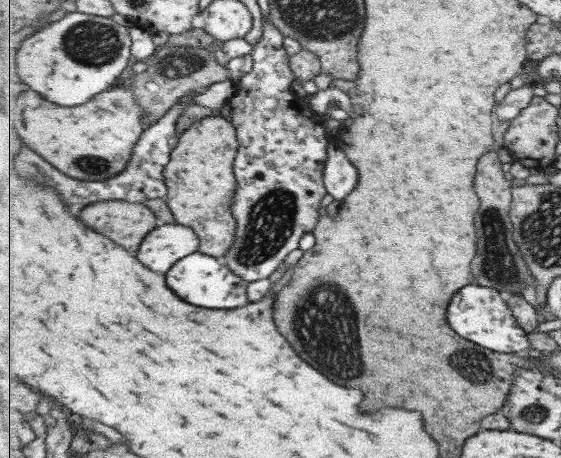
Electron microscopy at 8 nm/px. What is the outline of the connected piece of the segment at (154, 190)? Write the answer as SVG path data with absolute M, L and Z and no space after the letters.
M198 91L189 93L182 100L170 109L161 119L157 120L153 125L146 128L139 139L131 157L131 161L127 164L125 171L119 173L115 178L108 181L79 181L79 179L71 179L65 173L61 173L59 169L55 169L51 163L47 163L39 153L31 151L31 148L25 147L19 153L16 159L16 166L19 173L23 177L33 177L37 181L43 181L45 185L57 187L57 191L63 195L63 201L69 203L71 211L77 215L83 207L97 203L97 201L131 201L132 203L146 203L148 200L159 200L159 197L167 197L167 185L165 185L165 177L163 171L167 167L167 163L171 161L171 153L177 147L177 131L179 116L187 111L187 106L193 105L192 97Z

